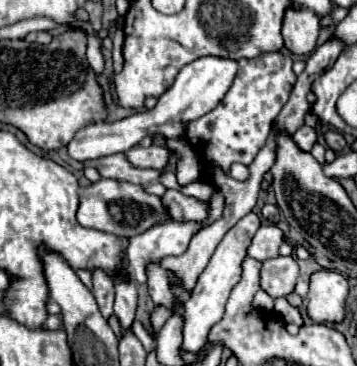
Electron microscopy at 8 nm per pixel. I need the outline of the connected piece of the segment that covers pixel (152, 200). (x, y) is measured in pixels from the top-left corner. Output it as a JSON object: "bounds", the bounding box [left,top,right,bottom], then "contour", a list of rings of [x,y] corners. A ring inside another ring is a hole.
{"bounds":[77,178,167,238],"contour":[[[101,178],[99,182],[83,188],[81,204],[77,212],[77,222],[81,226],[109,232],[115,236],[125,236],[125,238],[143,234],[155,224],[163,222],[165,218],[167,218],[167,210],[163,210],[163,202],[159,196],[145,192],[143,186],[135,186],[119,180],[107,180],[107,178]]]}

